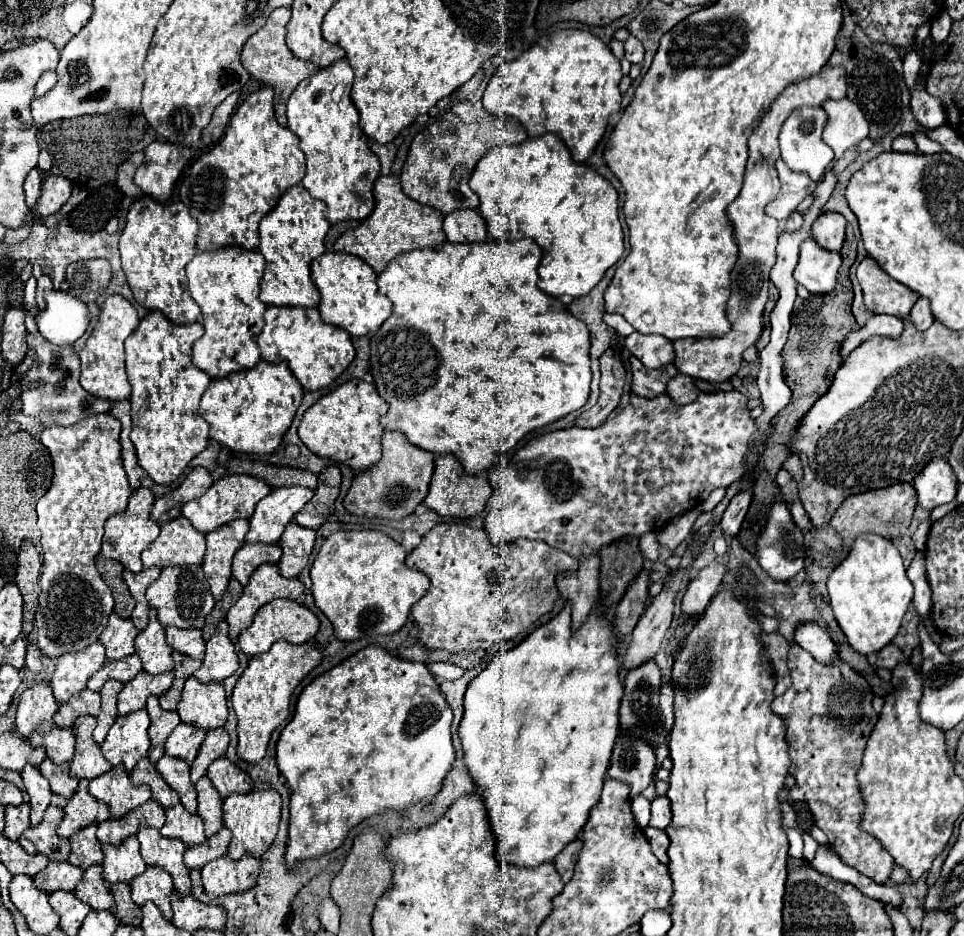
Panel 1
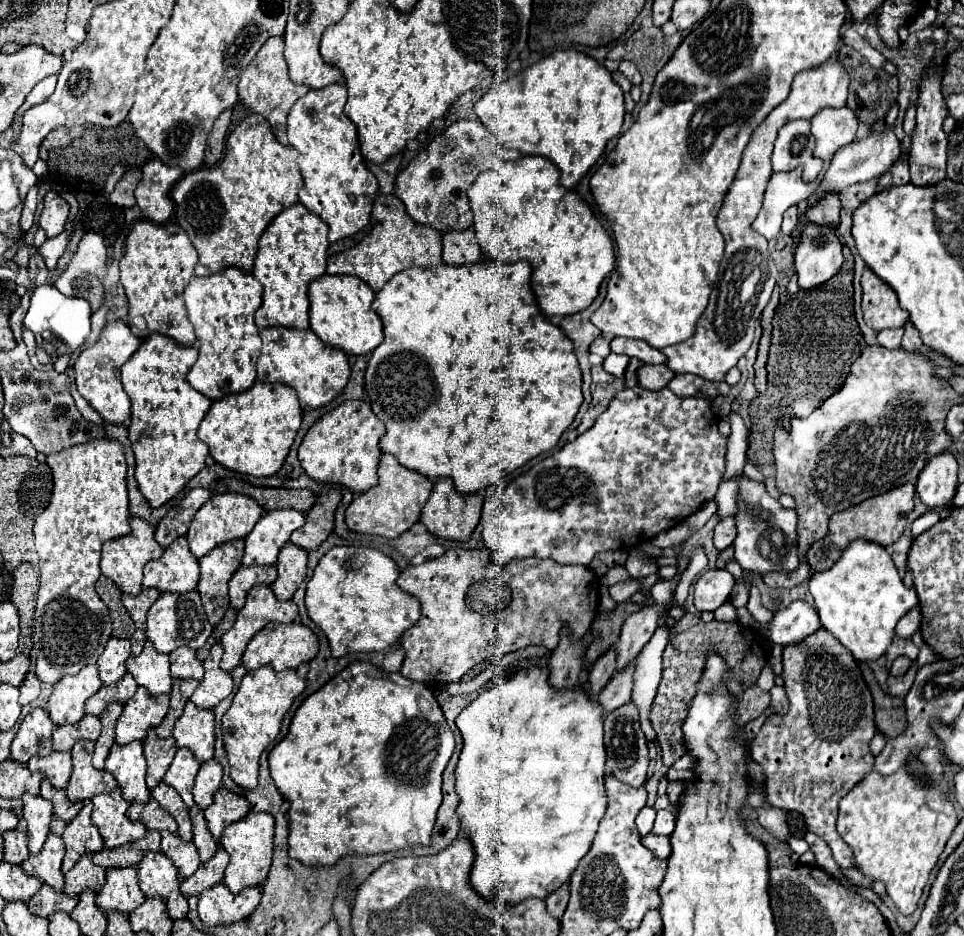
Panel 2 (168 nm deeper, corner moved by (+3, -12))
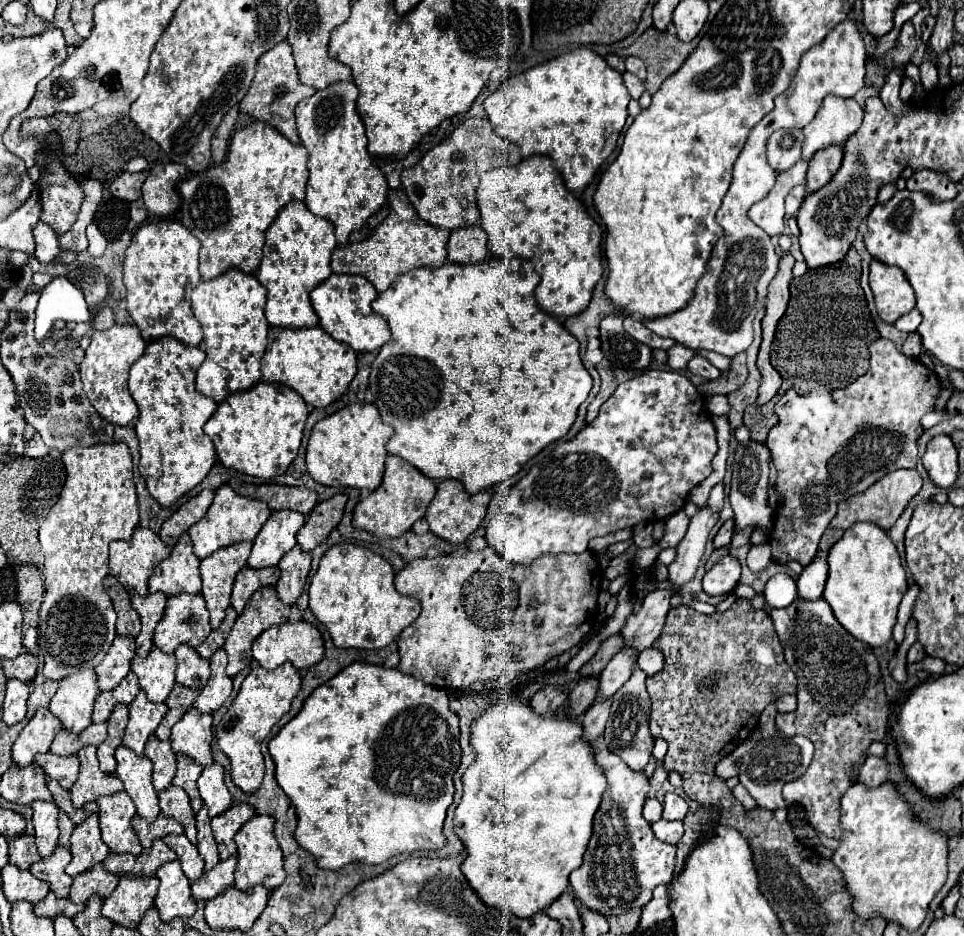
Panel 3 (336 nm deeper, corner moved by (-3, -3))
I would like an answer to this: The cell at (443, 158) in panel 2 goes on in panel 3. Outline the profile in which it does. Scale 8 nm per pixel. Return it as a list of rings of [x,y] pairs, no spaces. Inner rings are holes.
[[[466,118],[450,136],[426,152],[414,168],[404,170],[400,180],[422,220],[446,230],[454,230],[472,226],[480,220],[474,200],[480,174],[498,166],[514,166],[520,160],[520,150],[498,136],[488,118]]]

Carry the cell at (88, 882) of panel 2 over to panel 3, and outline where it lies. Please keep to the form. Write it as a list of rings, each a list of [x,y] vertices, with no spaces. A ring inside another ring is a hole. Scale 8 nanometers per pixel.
[[[94,864],[92,868],[88,868],[88,872],[74,876],[74,882],[70,888],[70,900],[76,904],[86,902],[92,894],[106,898],[116,888],[116,884],[118,884],[118,876],[106,872],[102,864]]]

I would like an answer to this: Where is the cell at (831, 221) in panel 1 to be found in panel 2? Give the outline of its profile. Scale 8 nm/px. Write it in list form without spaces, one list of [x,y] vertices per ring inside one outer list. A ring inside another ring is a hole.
[[[828,191],[824,197],[820,197],[814,205],[806,209],[806,217],[812,223],[818,225],[838,225],[840,223],[840,193],[838,191]]]

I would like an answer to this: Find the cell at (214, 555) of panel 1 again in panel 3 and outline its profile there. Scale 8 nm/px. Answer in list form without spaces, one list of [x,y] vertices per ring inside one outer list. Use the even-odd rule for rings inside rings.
[[[238,542],[216,550],[200,562],[202,596],[210,612],[212,628],[218,628],[224,620],[224,612],[230,606],[234,578],[246,566],[250,550],[252,542]]]

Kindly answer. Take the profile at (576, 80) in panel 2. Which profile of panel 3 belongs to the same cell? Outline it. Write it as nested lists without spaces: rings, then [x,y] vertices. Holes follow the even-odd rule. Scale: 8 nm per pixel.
[[[576,48],[570,52],[564,52],[544,64],[538,64],[522,74],[510,76],[504,80],[486,100],[484,100],[484,110],[488,114],[488,120],[492,122],[494,130],[516,144],[522,152],[522,158],[528,158],[532,154],[544,154],[550,156],[556,164],[558,170],[562,172],[566,188],[570,192],[580,192],[584,190],[600,164],[612,154],[616,148],[618,136],[624,128],[626,116],[628,116],[628,102],[630,94],[626,86],[622,84],[622,74],[606,64],[606,60],[596,54],[590,48]]]

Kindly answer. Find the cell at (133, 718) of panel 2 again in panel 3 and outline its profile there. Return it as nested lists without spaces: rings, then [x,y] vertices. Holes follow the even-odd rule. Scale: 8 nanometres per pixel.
[[[140,690],[134,702],[128,706],[130,720],[124,730],[124,746],[130,746],[136,754],[144,754],[144,744],[150,734],[158,728],[162,718],[166,716],[168,708],[164,702],[150,702],[146,692]]]

